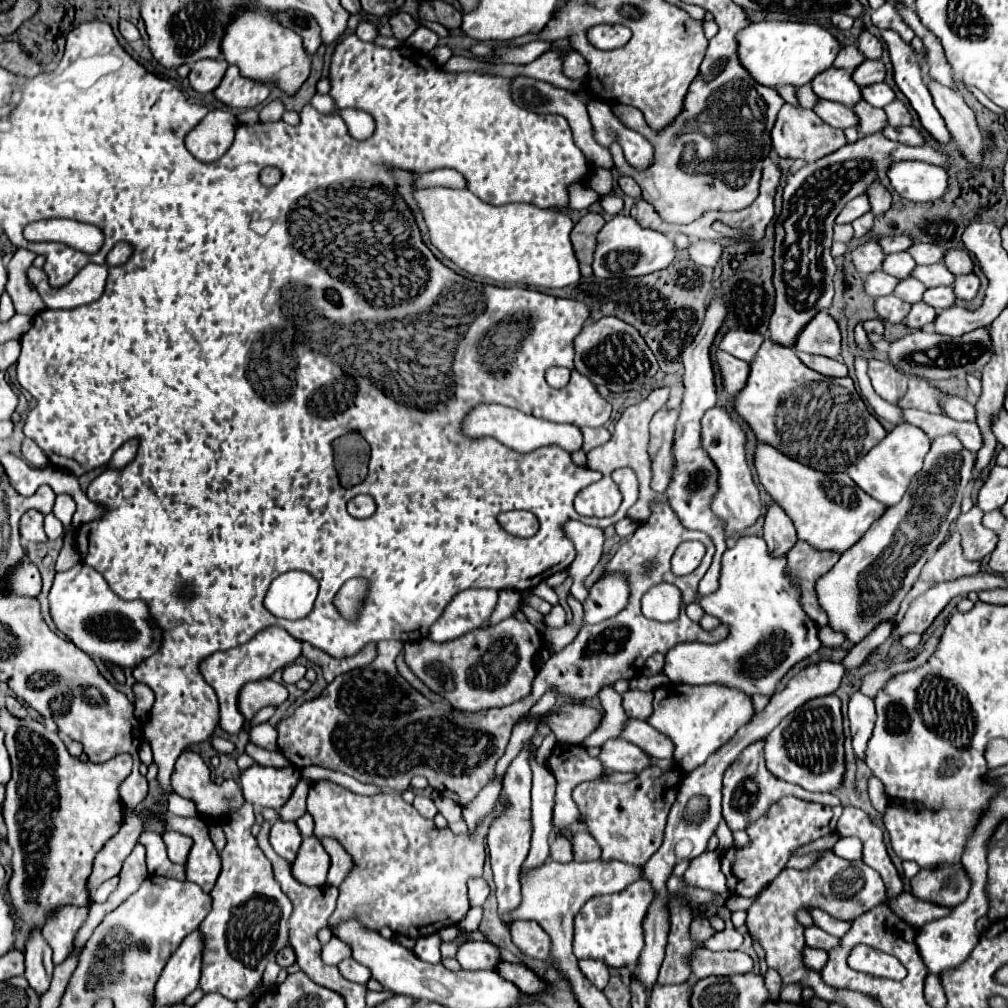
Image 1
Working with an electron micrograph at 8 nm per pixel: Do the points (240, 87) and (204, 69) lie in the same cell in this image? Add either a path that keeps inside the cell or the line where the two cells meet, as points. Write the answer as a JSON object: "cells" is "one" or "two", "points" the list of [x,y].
{"cells":"two","points":[[211,96],[211,94],[218,88],[218,85],[221,85],[222,77],[225,77],[226,69],[229,69],[230,65]]}

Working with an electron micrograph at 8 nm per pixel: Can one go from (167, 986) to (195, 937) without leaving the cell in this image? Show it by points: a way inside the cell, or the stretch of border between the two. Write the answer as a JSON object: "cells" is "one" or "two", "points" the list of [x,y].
{"cells":"one","points":[[188,951]]}

